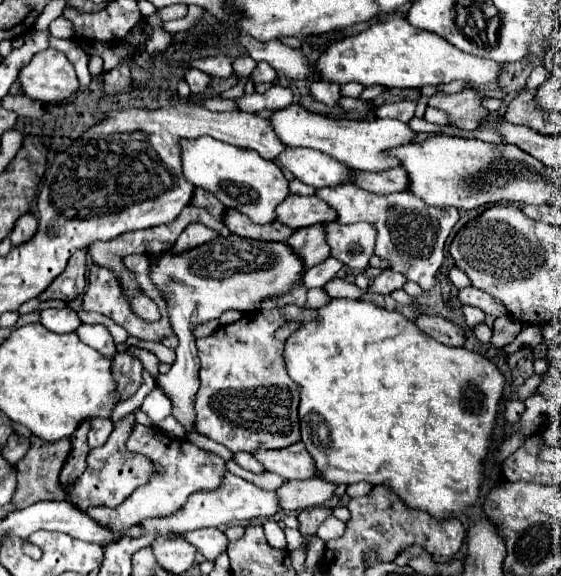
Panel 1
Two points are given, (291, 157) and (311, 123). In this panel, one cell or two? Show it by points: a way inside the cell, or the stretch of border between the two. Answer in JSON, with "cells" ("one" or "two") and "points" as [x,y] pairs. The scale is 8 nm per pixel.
{"cells":"two","points":[[287,147],[302,147],[324,152],[324,154],[333,156],[336,160],[346,163],[351,169],[357,171]]}

